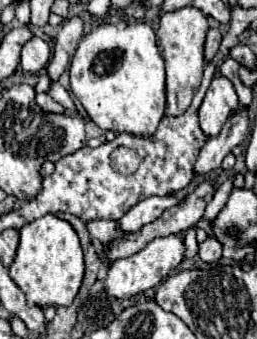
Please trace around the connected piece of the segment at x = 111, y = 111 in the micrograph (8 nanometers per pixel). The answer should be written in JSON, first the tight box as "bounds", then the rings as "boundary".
{"bounds":[70,21,166,139],"boundary":[[[142,21],[134,23],[118,23],[118,25],[100,25],[92,33],[84,35],[78,43],[76,57],[72,57],[70,67],[70,87],[76,99],[86,109],[88,117],[104,131],[114,133],[130,133],[136,137],[150,139],[166,109],[166,95],[164,95],[164,59],[156,45],[154,29]]]}

